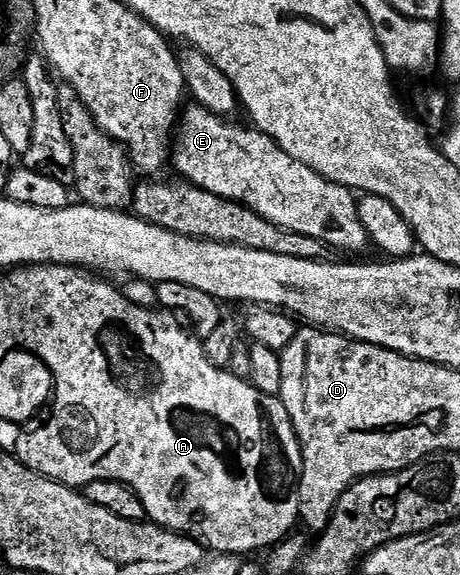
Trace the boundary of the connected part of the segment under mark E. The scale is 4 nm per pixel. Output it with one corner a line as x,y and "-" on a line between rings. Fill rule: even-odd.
198,103
183,107
176,131
172,137
172,166
178,170
183,181
195,184
197,188
208,190
208,194
216,194
220,198
234,200
256,214
268,218
276,226
289,232
304,234
308,238
316,238
329,249
339,248
342,252
362,252
368,248
368,237
364,230
364,222
360,222
358,200
349,188
340,186
304,166
304,162
296,162
292,154
285,152
272,138
259,132
253,126
241,128
229,119
209,112

